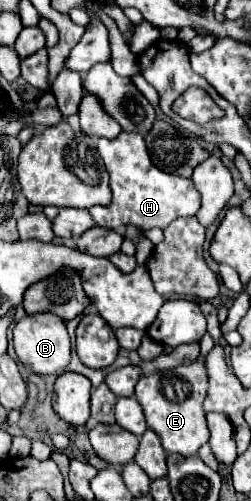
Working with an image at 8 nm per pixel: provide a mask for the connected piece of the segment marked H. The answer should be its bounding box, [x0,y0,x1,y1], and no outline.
[89,132,201,230]

